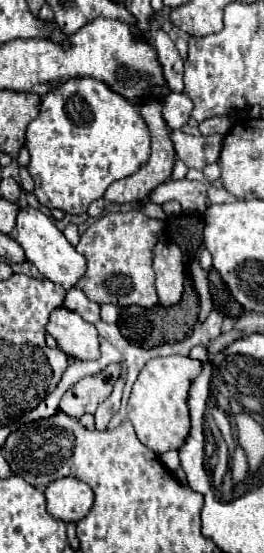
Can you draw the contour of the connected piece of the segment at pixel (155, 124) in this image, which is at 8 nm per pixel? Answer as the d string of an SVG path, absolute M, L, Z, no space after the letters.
M146 101L146 105L138 105L138 111L142 115L142 119L146 121L148 129L150 129L150 137L152 137L152 155L150 155L150 161L146 163L146 167L142 167L138 173L126 177L126 179L120 179L120 181L114 181L106 193L104 193L104 199L106 201L112 201L112 203L134 203L134 201L140 201L144 199L154 187L158 187L160 183L168 181L170 175L172 175L172 169L174 169L174 161L176 161L176 153L174 153L174 145L170 141L170 129L166 125L166 121L162 119L162 101Z

